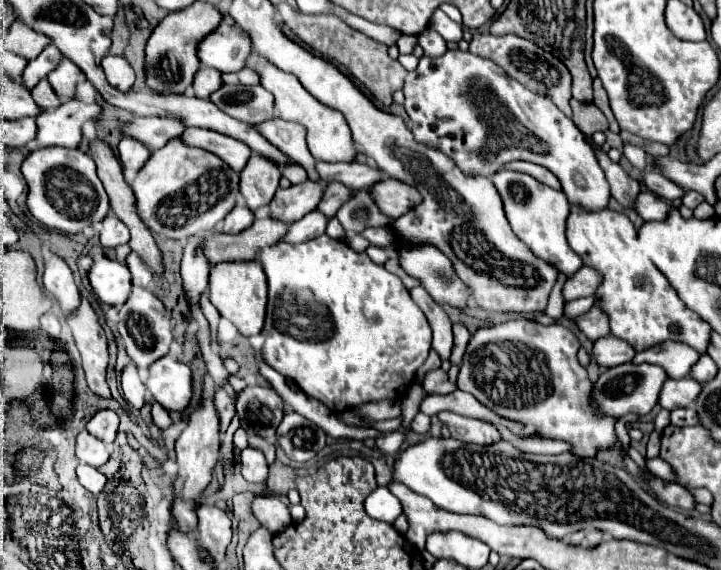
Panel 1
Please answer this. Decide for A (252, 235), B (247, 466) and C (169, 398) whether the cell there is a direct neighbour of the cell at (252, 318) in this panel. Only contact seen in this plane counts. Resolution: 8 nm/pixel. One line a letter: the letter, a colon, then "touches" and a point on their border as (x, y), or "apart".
A: touches (234, 260)
B: apart
C: apart

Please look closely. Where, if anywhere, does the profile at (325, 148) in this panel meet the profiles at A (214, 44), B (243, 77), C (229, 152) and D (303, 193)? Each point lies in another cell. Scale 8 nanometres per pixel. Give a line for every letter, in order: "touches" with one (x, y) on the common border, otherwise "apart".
A: touches (247, 57)
B: touches (255, 72)
C: apart
D: apart

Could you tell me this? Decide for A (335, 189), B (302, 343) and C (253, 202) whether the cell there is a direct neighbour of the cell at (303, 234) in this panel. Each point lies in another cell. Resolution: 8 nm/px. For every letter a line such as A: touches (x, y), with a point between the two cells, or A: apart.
A: touches (323, 213)
B: touches (303, 241)
C: apart

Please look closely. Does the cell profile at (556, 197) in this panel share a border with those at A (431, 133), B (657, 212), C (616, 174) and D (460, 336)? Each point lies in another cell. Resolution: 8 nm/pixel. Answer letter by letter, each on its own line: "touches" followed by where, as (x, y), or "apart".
A: touches (566, 196)
B: apart
C: apart
D: apart

